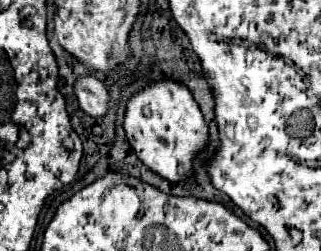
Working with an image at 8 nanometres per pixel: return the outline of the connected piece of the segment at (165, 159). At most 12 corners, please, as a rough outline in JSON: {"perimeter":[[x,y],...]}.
{"perimeter":[[155,82],[127,102],[137,158],[193,178],[209,128],[191,92]]}

